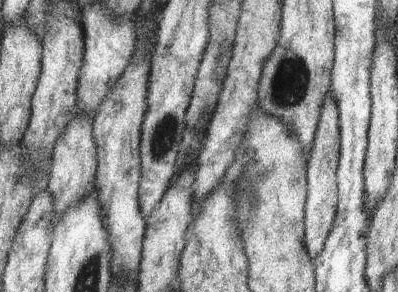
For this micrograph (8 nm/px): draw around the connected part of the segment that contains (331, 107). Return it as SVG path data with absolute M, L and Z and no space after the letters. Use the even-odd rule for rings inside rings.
M330 94L327 95L323 107L321 122L317 130L317 139L314 143L313 154L309 158L308 171L308 196L305 204L305 229L306 229L306 250L310 258L316 260L317 256L325 250L326 241L329 239L337 220L339 207L339 184L337 170L341 158L341 132L339 125L339 110L336 101Z

